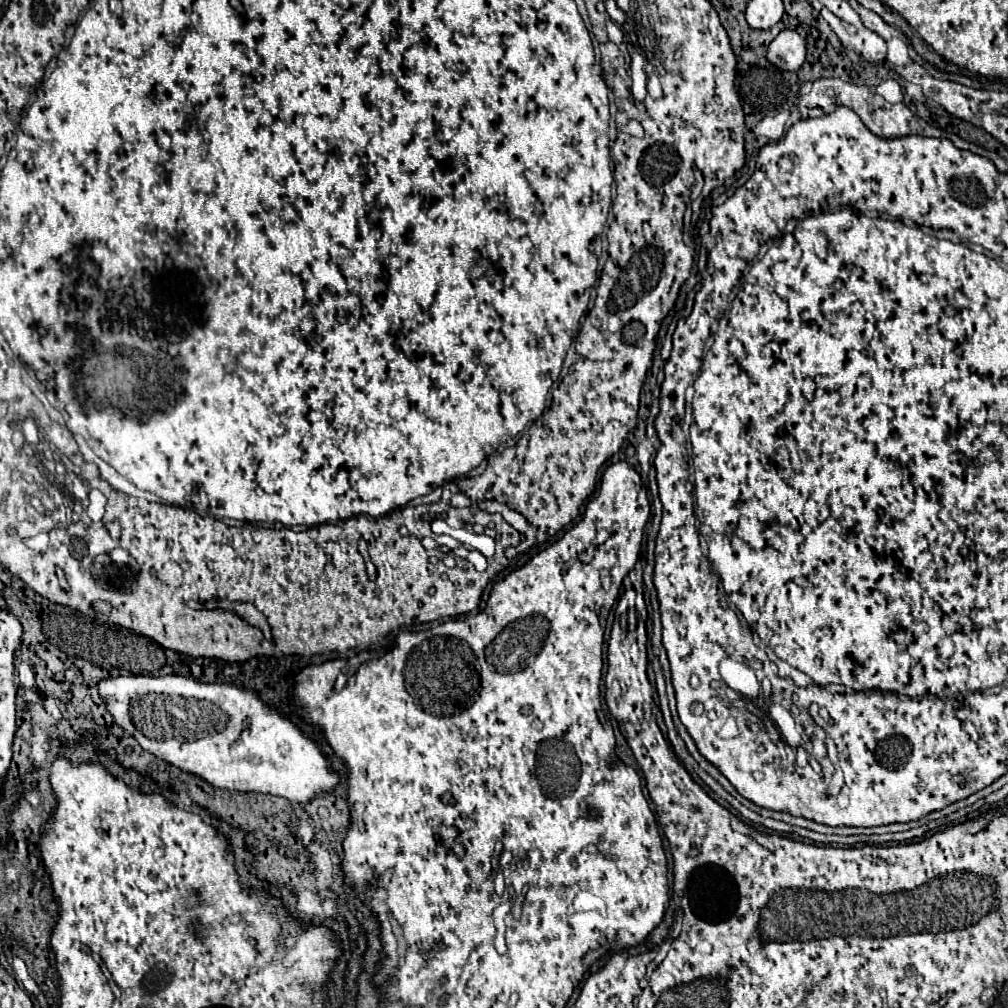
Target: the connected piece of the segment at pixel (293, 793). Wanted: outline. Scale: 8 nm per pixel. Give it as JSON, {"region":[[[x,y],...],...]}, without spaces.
{"region":[[[119,675],[107,677],[97,683],[99,697],[103,699],[113,723],[129,731],[137,743],[155,757],[205,779],[209,785],[231,791],[271,793],[289,799],[291,803],[307,803],[319,793],[329,793],[339,777],[329,769],[327,759],[317,745],[309,741],[297,725],[267,707],[253,691],[235,685],[209,685],[179,675],[149,677],[149,675]]]}

